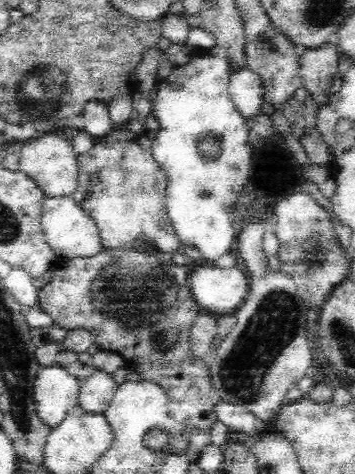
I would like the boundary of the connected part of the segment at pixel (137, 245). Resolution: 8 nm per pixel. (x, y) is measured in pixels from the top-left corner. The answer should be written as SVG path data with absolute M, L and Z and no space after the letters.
M137 236L135 242L131 242L129 246L125 248L119 248L119 250L103 250L101 254L93 256L93 258L87 258L87 260L63 260L63 266L59 266L59 270L55 272L55 276L51 278L51 284L47 284L47 288L39 294L39 306L43 312L47 312L55 324L67 328L69 332L71 330L89 330L93 336L95 336L95 344L99 344L101 350L107 350L107 352L117 352L125 358L125 368L129 370L135 370L143 376L143 382L153 382L153 384L159 384L163 386L163 390L167 392L167 410L169 410L169 416L177 422L181 422L183 426L191 428L191 430L207 430L213 426L213 422L217 420L215 418L215 412L213 412L213 404L217 400L221 400L221 396L215 392L213 388L213 380L211 380L211 366L209 366L209 358L203 358L199 354L195 354L195 350L191 348L191 328L195 326L195 320L199 318L199 314L203 312L201 304L195 300L195 294L191 290L191 274L171 274L171 268L175 268L173 260L171 260L171 254L167 252L161 252L151 240L143 238L143 236Z

